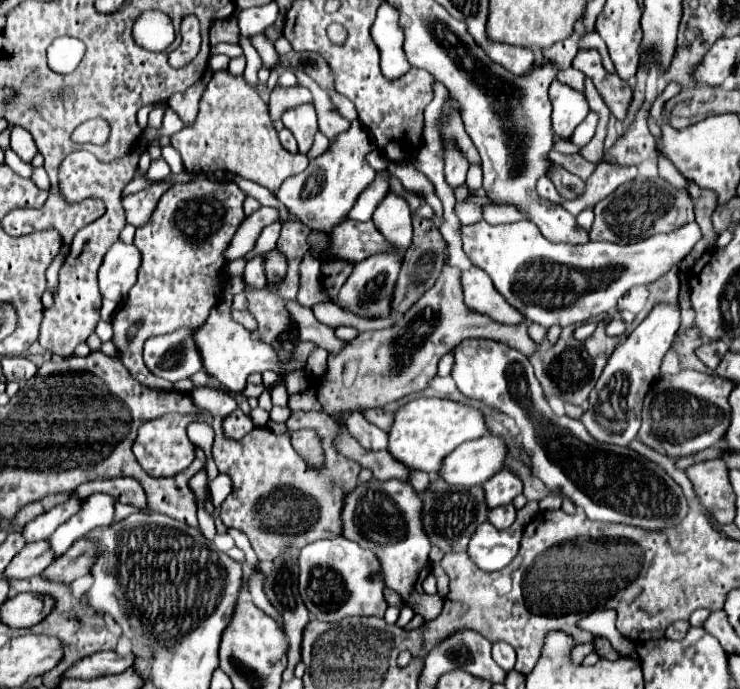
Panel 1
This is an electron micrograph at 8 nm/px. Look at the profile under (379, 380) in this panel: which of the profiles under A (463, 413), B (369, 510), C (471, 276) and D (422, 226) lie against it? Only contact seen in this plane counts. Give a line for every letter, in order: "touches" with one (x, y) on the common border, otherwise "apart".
A: touches (396, 460)
B: touches (390, 478)
C: touches (480, 313)
D: touches (424, 292)

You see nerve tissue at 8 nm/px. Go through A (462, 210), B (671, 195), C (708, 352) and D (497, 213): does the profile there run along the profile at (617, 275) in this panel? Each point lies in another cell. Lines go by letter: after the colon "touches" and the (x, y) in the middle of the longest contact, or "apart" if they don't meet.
A: touches (471, 223)
B: touches (643, 239)
C: apart
D: touches (502, 223)

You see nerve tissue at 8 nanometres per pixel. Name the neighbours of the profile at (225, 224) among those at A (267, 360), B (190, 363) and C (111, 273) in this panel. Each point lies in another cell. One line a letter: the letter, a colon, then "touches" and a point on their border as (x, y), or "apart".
A: touches (211, 309)
B: touches (157, 335)
C: touches (133, 283)

